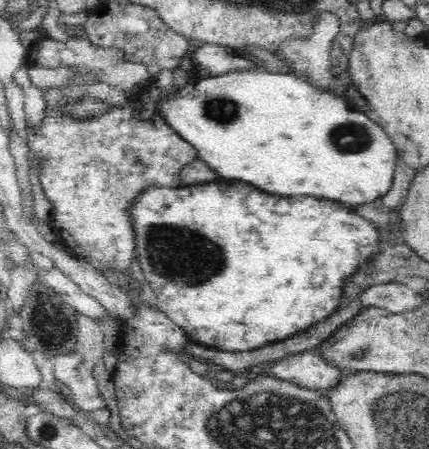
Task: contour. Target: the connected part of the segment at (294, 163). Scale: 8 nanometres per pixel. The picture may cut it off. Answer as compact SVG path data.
M245 69L245 71L229 71L218 77L209 77L200 81L193 81L187 79L187 83L183 87L177 84L175 91L170 91L167 99L152 103L154 108L147 111L147 114L154 114L154 111L159 111L161 117L175 129L175 132L181 136L185 141L189 142L197 150L197 158L204 161L219 177L225 179L241 179L245 183L251 183L255 187L259 187L261 191L273 193L273 195L315 195L319 199L331 199L343 205L355 209L358 205L363 203L371 203L375 199L381 199L393 185L393 177L398 161L398 153L396 145L392 139L386 134L386 131L378 123L369 119L367 115L361 113L359 110L353 110L350 107L351 100L346 97L340 98L331 92L324 89L319 90L310 83L297 78L290 74L272 73L263 71L263 69Z

